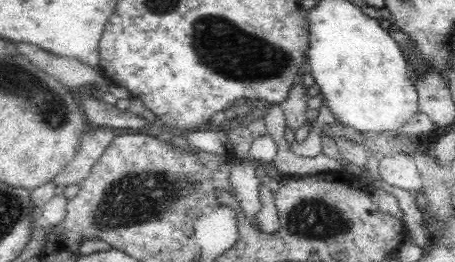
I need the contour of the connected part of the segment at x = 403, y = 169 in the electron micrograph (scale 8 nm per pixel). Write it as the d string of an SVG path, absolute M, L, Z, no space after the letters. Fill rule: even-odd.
M410 153L382 157L379 165L382 181L386 184L403 190L421 191L422 181Z

